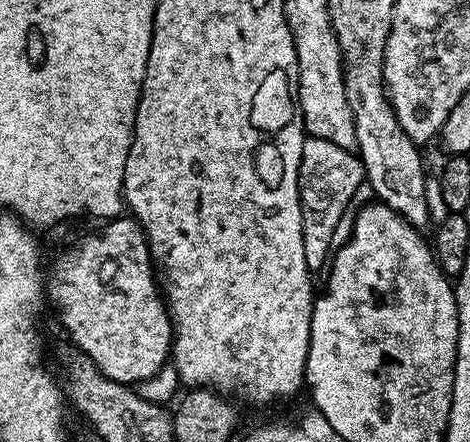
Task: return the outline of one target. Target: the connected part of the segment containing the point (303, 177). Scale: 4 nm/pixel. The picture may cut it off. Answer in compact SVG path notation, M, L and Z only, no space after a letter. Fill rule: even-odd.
M306 137L303 150L297 163L297 198L298 209L303 216L303 250L304 260L311 272L317 272L326 267L332 251L331 244L335 230L353 196L365 182L365 165L354 152L339 147L329 140L318 137Z

